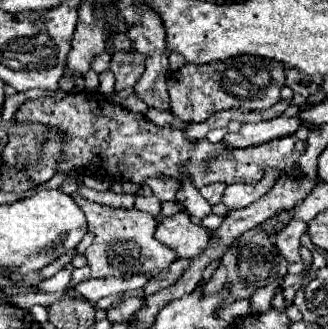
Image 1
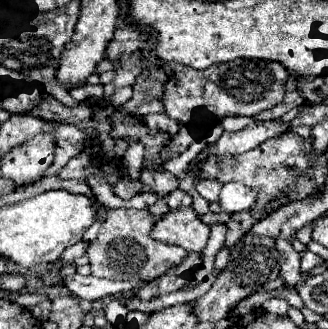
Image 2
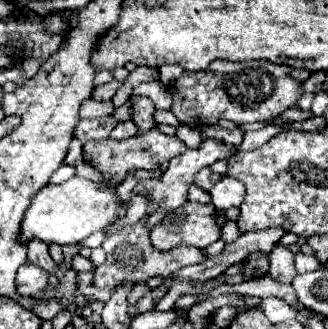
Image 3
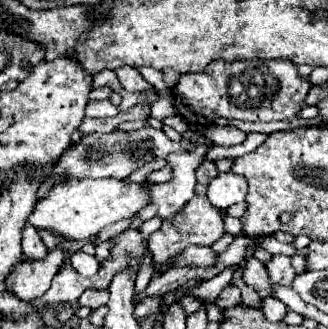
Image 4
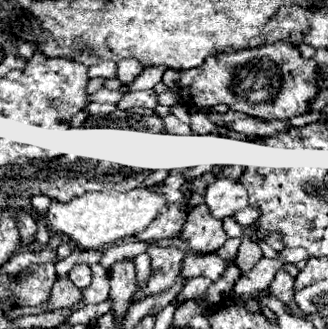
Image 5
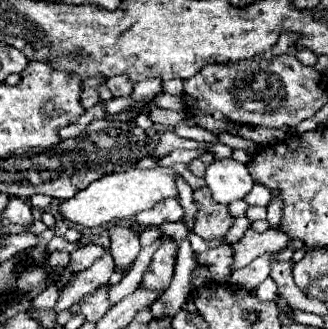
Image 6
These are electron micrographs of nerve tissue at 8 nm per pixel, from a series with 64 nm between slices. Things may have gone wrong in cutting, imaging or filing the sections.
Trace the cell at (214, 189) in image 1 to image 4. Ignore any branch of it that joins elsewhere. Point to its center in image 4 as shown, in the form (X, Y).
(205, 173)

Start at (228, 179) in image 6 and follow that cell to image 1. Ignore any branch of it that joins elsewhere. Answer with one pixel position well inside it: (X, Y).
(237, 196)

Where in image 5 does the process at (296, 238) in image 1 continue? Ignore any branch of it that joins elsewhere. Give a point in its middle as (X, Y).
(282, 288)

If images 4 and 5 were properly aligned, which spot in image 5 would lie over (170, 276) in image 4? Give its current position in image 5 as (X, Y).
(169, 288)

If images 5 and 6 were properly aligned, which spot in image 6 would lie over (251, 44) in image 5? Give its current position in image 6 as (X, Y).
(250, 55)

